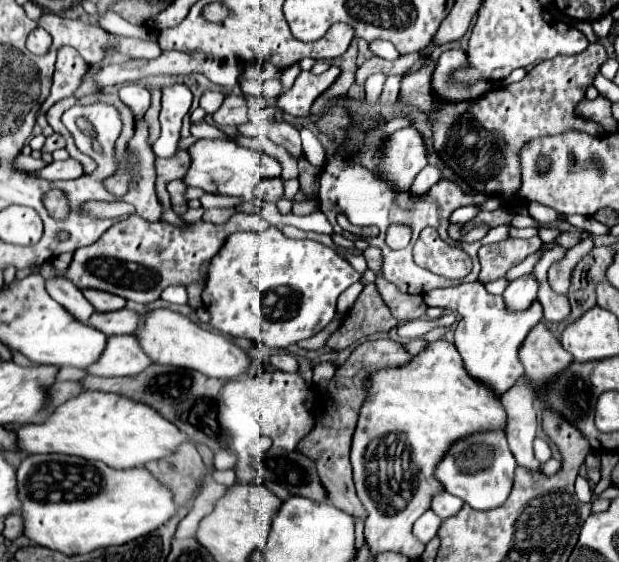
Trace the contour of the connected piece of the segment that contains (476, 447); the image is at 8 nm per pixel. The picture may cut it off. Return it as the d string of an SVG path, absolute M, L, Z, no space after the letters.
M487 430L469 434L449 446L441 462L435 466L435 480L441 482L443 490L459 496L475 510L491 510L501 506L511 492L513 486L513 472L517 462L505 442L505 434L501 430Z

